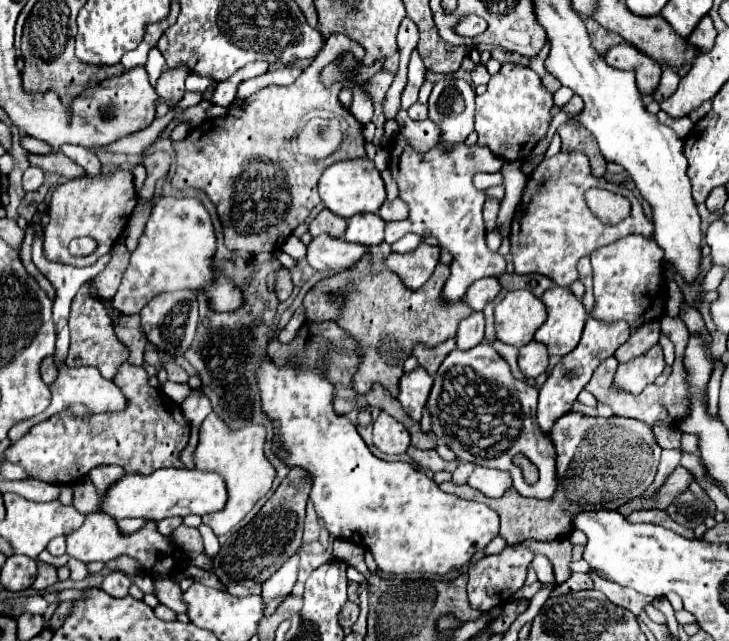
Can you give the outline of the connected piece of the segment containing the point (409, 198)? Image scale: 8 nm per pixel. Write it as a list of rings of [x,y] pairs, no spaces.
[[[394,140],[390,146],[390,172],[398,184],[400,198],[408,204],[410,216],[400,222],[386,224],[386,242],[392,244],[400,240],[404,234],[418,234],[418,236],[434,236],[438,242],[450,250],[454,262],[450,264],[452,274],[444,284],[442,300],[456,302],[462,300],[468,286],[474,280],[486,276],[500,276],[506,272],[506,260],[498,252],[490,252],[484,234],[486,226],[482,220],[482,204],[486,200],[486,192],[478,190],[472,182],[474,174],[478,172],[498,172],[504,160],[492,154],[486,146],[474,144],[466,146],[452,146],[452,150],[444,150],[444,146],[436,144],[428,152],[412,152],[410,144],[404,140]]]

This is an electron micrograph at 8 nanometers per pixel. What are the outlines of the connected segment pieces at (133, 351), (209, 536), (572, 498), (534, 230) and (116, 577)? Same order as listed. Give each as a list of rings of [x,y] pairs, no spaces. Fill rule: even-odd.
[[[139,314],[120,316],[118,322],[114,324],[114,332],[116,332],[116,338],[128,346],[128,352],[130,352],[128,362],[140,366],[144,362],[142,356],[148,340],[140,330]]]
[[[202,524],[198,530],[200,530],[202,540],[204,540],[204,554],[206,554],[208,558],[214,558],[214,556],[218,554],[218,550],[220,550],[220,544],[218,544],[216,534],[214,534],[208,526],[204,526],[204,524]]]
[[[568,412],[556,420],[550,440],[556,448],[558,490],[550,500],[524,498],[514,488],[504,492],[504,498],[488,498],[470,486],[442,482],[440,490],[456,494],[458,498],[476,500],[490,506],[500,516],[500,536],[512,546],[528,538],[552,542],[572,532],[572,516],[584,510],[616,510],[618,506],[642,496],[654,482],[660,446],[656,444],[652,430],[644,422],[632,418],[592,418],[578,412]]]
[[[560,150],[556,156],[544,158],[528,176],[520,204],[524,204],[520,228],[516,234],[510,234],[510,254],[514,258],[516,274],[536,272],[548,276],[558,286],[570,286],[578,280],[576,264],[582,256],[590,256],[592,250],[612,244],[628,234],[652,236],[654,230],[654,224],[644,216],[636,196],[620,184],[596,178],[590,172],[588,156],[582,150]],[[588,188],[606,188],[628,198],[632,204],[630,216],[614,226],[602,224],[586,206],[584,192]]]
[[[108,572],[102,582],[102,590],[114,598],[124,598],[130,588],[130,578],[122,572]]]

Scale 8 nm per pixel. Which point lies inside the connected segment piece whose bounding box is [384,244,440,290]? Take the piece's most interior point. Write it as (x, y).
(415, 268)

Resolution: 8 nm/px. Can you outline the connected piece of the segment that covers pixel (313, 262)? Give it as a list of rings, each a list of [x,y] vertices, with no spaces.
[[[328,234],[314,236],[306,248],[306,260],[314,270],[344,270],[366,256],[364,246],[346,242],[344,238],[330,238]]]

